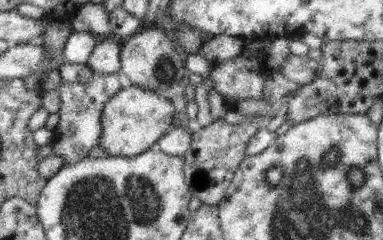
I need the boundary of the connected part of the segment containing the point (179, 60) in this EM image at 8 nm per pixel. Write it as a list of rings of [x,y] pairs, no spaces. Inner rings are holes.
[[[144,27],[143,30],[121,41],[120,72],[126,74],[133,85],[151,89],[166,89],[173,82],[184,81],[189,70],[184,65],[184,56],[175,46],[166,31],[157,27]]]

